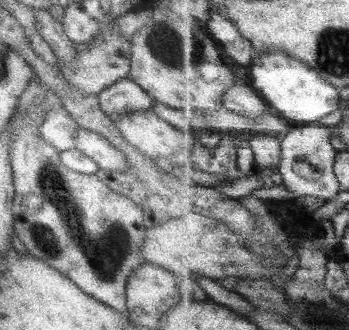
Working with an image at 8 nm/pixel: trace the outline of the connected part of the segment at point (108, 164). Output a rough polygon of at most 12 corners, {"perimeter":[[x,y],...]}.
{"perimeter":[[79,128],[75,148],[100,169],[126,172],[126,156],[99,133]]}

